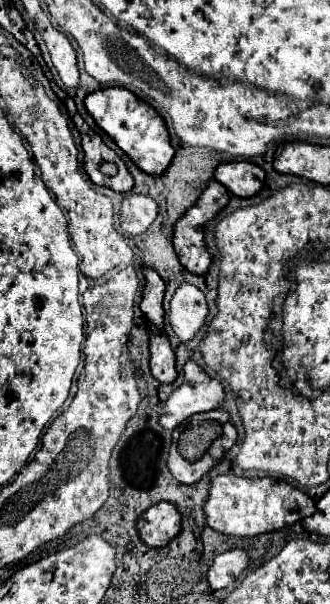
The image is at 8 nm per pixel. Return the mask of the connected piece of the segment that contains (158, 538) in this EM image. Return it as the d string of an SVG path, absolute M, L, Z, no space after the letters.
M157 503L137 519L137 533L147 547L165 547L181 529L181 515L173 503Z

